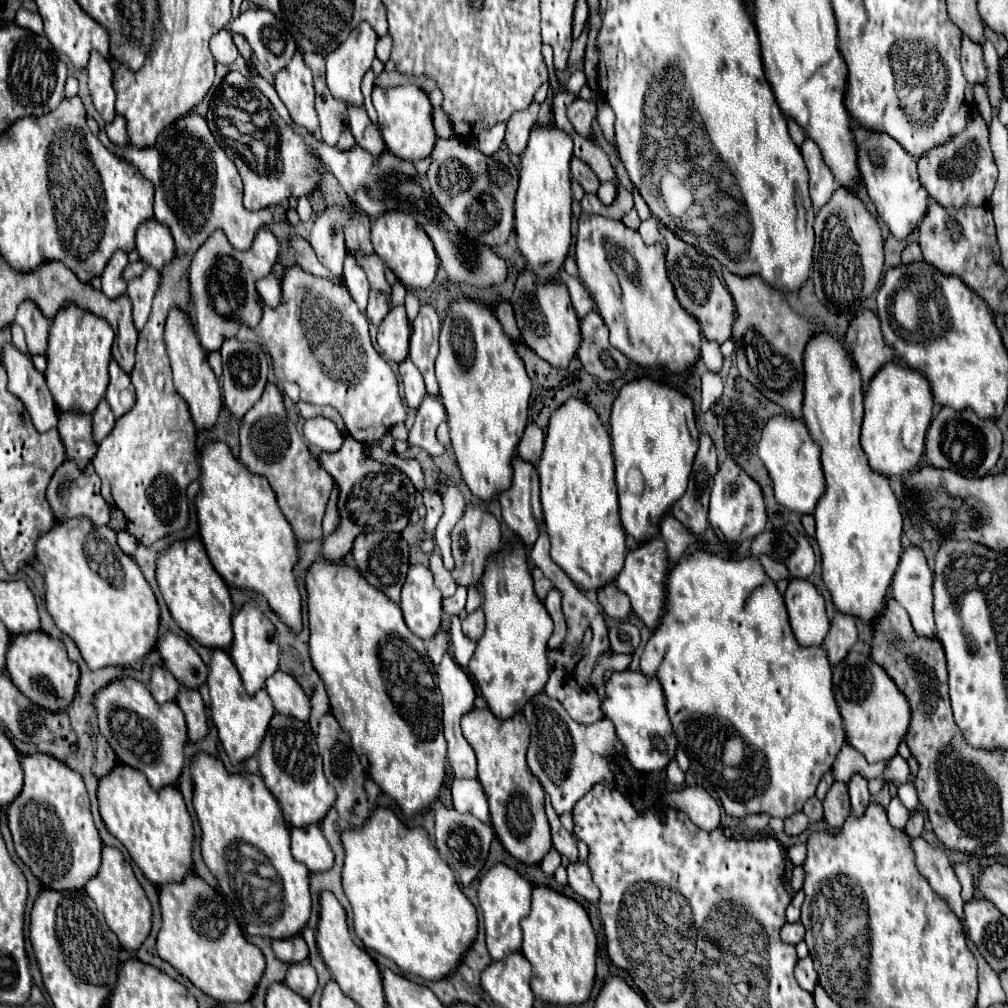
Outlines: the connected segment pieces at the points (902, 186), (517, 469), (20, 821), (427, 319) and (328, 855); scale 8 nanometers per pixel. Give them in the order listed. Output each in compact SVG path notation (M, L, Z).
M857 128L855 138L857 142L873 138L873 150L859 150L859 170L863 176L863 184L877 208L879 218L889 226L895 238L903 240L921 224L923 216L927 214L929 196L919 182L917 162L899 146L899 142L895 142L887 134L873 134L865 128Z
M515 458L513 462L513 484L509 490L499 494L505 524L531 546L543 524L543 512L539 502L539 474L533 464Z
M39 752L31 756L21 756L21 768L25 774L25 784L21 794L11 802L7 810L15 850L23 860L23 864L41 880L45 888L79 890L87 884L87 880L91 880L99 872L101 848L103 848L89 810L89 796L87 796L83 778L77 776L77 772L71 770L61 760L55 760L53 756L39 754Z
M423 304L419 316L415 318L415 328L411 332L409 358L421 370L427 386L427 394L431 396L439 396L439 386L433 370L435 358L439 354L439 330L441 330L441 322L437 312L429 304Z
M317 824L291 828L291 852L311 872L325 872L333 866L333 850Z

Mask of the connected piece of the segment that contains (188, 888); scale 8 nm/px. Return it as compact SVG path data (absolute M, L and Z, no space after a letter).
M191 872L181 884L163 886L159 902L163 914L163 928L157 936L159 956L219 1002L249 1000L265 972L265 958L255 944L245 940L225 900Z

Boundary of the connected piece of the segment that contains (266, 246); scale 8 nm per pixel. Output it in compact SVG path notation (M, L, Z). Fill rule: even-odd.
M261 228L255 234L255 240L249 250L241 252L235 250L225 232L213 232L211 238L205 240L205 244L193 254L191 268L189 268L189 280L191 280L191 292L193 292L193 314L195 314L195 330L199 332L201 346L211 352L219 350L225 338L231 338L237 334L241 322L247 322L255 326L261 316L261 306L255 300L255 280L263 278L271 272L275 260L279 254L279 240L269 228Z

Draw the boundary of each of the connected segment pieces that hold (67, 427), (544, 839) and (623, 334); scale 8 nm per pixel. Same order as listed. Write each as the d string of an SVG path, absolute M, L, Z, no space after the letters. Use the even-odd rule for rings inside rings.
M65 412L59 416L59 434L63 444L67 442L67 458L75 460L81 468L85 468L97 452L97 442L91 432L91 414Z
M489 708L473 710L461 720L463 736L477 754L479 776L491 808L491 826L499 836L503 848L519 862L539 864L551 850L551 832L543 808L543 788L539 780L529 772L526 762L529 728L523 714L515 714L507 722L495 718ZM519 772L521 772L521 794L519 794Z
M581 214L577 236L579 278L591 292L609 328L609 342L639 366L657 364L669 372L689 372L701 358L701 328L675 298L659 246L645 246L639 232L603 216Z

